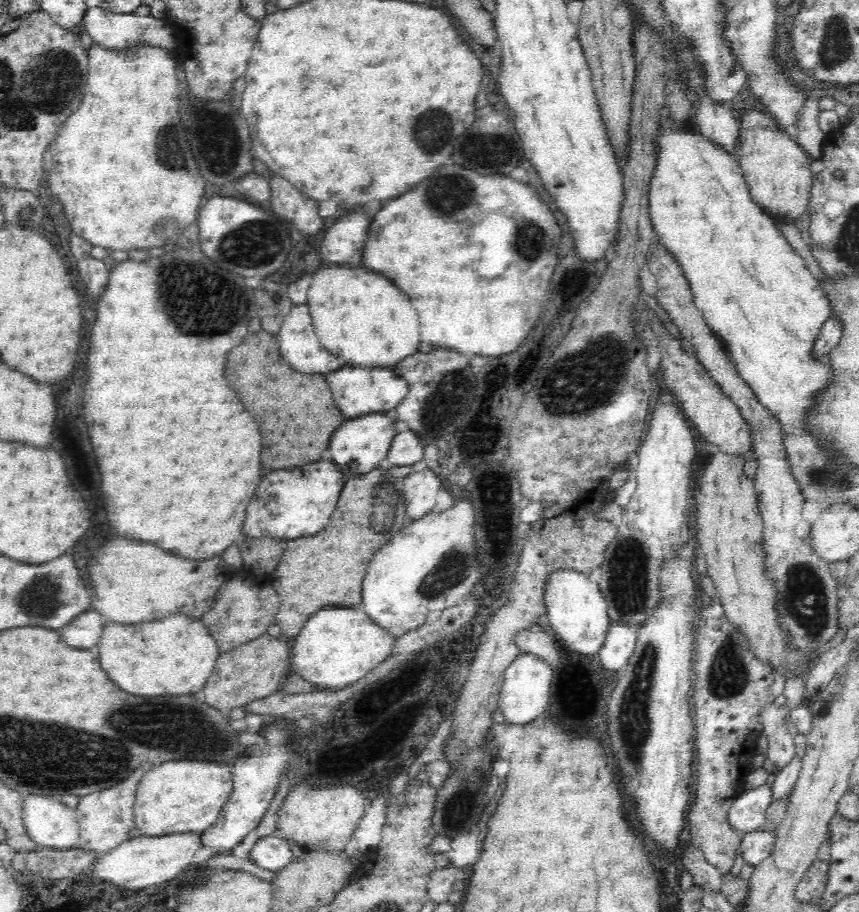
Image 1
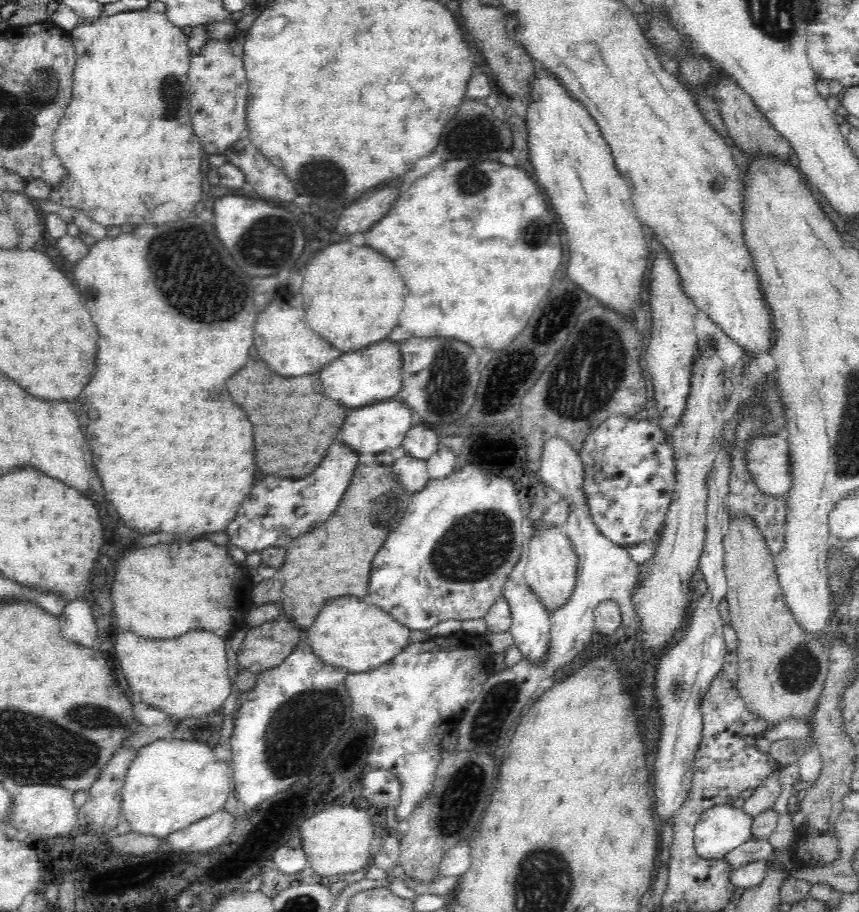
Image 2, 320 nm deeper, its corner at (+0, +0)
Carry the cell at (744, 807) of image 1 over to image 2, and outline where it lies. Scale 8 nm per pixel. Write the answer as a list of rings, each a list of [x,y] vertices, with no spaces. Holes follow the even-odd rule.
[[[717,804],[705,810],[698,818],[694,834],[694,846],[700,857],[708,859],[724,859],[727,852],[734,850],[752,837],[753,818],[744,809],[736,808],[732,804]]]

